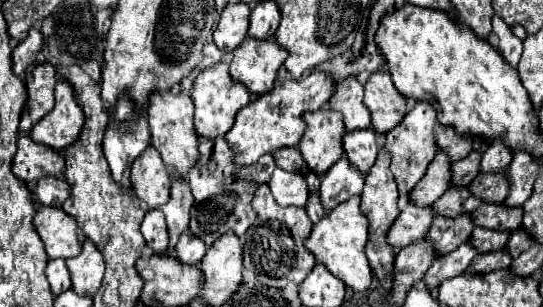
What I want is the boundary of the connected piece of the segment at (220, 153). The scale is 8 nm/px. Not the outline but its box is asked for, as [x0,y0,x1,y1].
[188,137,276,247]

